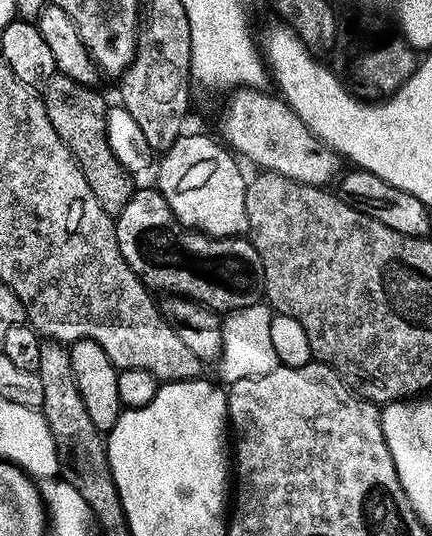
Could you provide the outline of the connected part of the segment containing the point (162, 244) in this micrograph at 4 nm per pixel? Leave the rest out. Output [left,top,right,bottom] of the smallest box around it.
[114,188,266,312]

